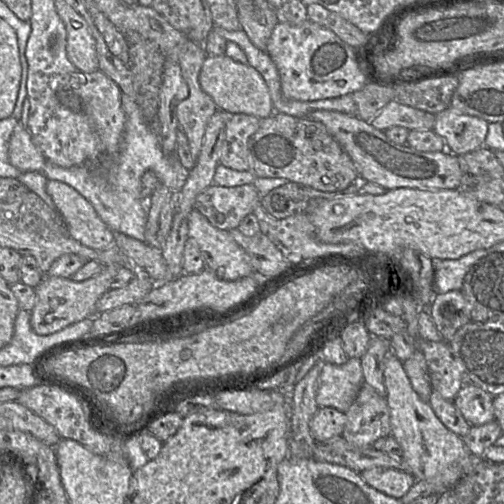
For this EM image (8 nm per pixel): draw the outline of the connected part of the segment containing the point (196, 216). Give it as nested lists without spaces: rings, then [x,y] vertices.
[[[195,209],[188,218],[188,235],[198,243],[205,269],[219,279],[235,281],[255,273],[250,257],[229,231],[215,228]]]

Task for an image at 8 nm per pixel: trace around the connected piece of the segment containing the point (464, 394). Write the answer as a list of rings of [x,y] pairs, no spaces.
[[[470,382],[461,387],[453,403],[472,426],[495,421],[493,396]]]

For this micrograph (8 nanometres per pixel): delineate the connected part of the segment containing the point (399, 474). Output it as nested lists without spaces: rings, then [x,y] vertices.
[[[389,467],[369,468],[360,475],[370,487],[400,500],[416,482],[416,478],[408,471]]]

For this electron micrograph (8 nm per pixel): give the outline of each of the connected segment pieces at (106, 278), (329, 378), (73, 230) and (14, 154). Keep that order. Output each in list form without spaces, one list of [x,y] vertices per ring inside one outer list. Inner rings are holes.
[[[107,265],[98,275],[81,282],[44,274],[42,281],[35,288],[35,305],[30,312],[32,330],[38,335],[51,335],[86,318],[93,318],[97,301],[110,289],[110,283],[121,267],[123,266]]]
[[[348,358],[342,365],[324,363],[316,393],[316,403],[318,407],[332,407],[346,413],[356,399],[361,387],[364,384],[361,358]]]
[[[48,180],[46,191],[73,239],[92,249],[105,249],[115,242],[114,232],[75,189],[65,183]]]
[[[17,124],[8,145],[9,162],[22,173],[42,172],[46,159],[33,142],[28,128]]]

